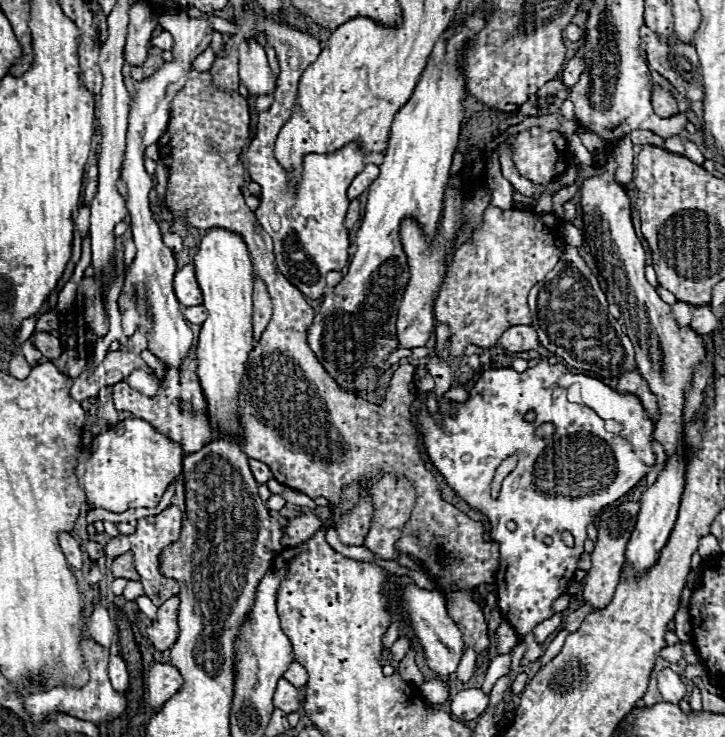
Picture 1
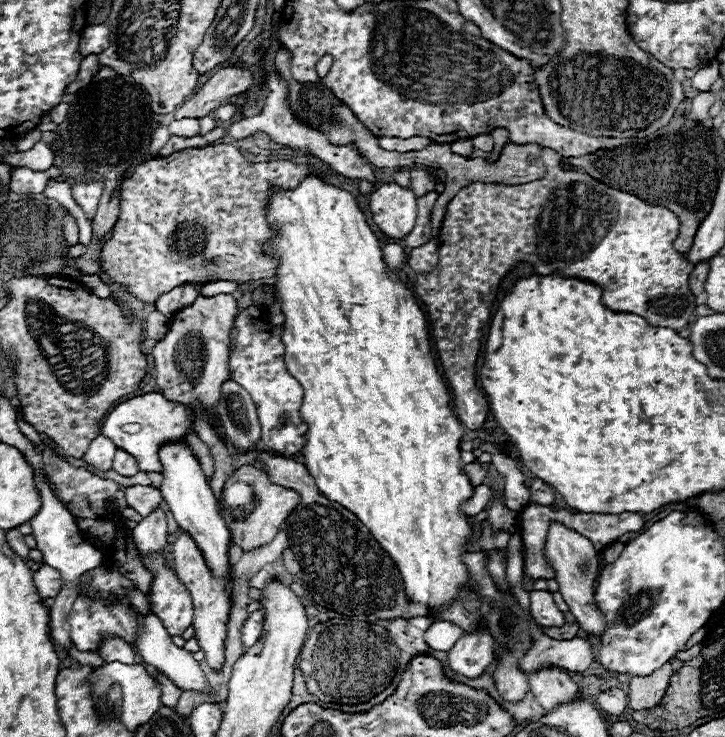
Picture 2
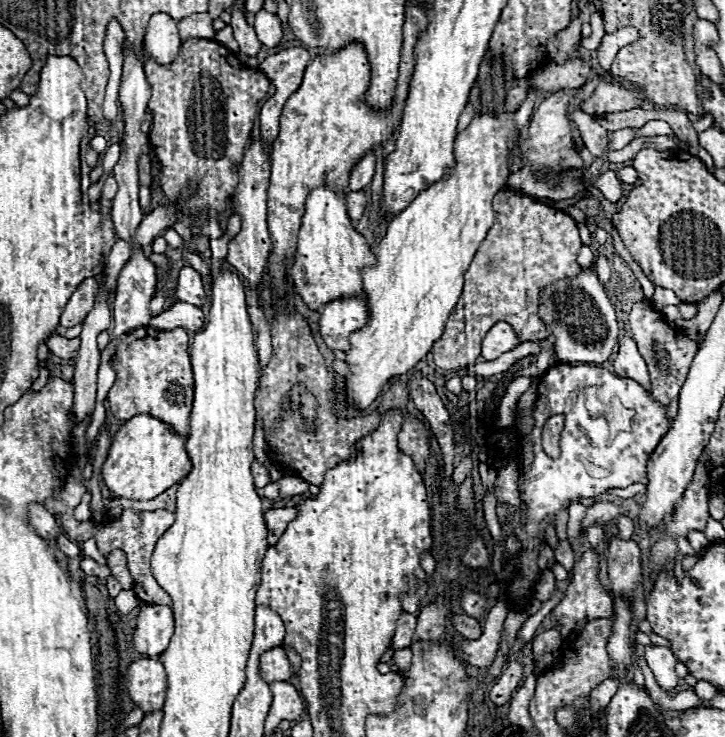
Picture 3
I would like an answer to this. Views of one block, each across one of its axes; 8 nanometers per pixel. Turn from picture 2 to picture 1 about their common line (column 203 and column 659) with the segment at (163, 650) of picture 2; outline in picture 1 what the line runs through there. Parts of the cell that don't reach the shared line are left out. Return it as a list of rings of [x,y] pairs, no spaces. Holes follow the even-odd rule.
[[[662,668],[656,676],[656,682],[658,682],[658,690],[660,690],[662,698],[670,704],[678,704],[686,696],[686,686],[684,686],[682,678],[676,672],[672,672],[670,668]]]

